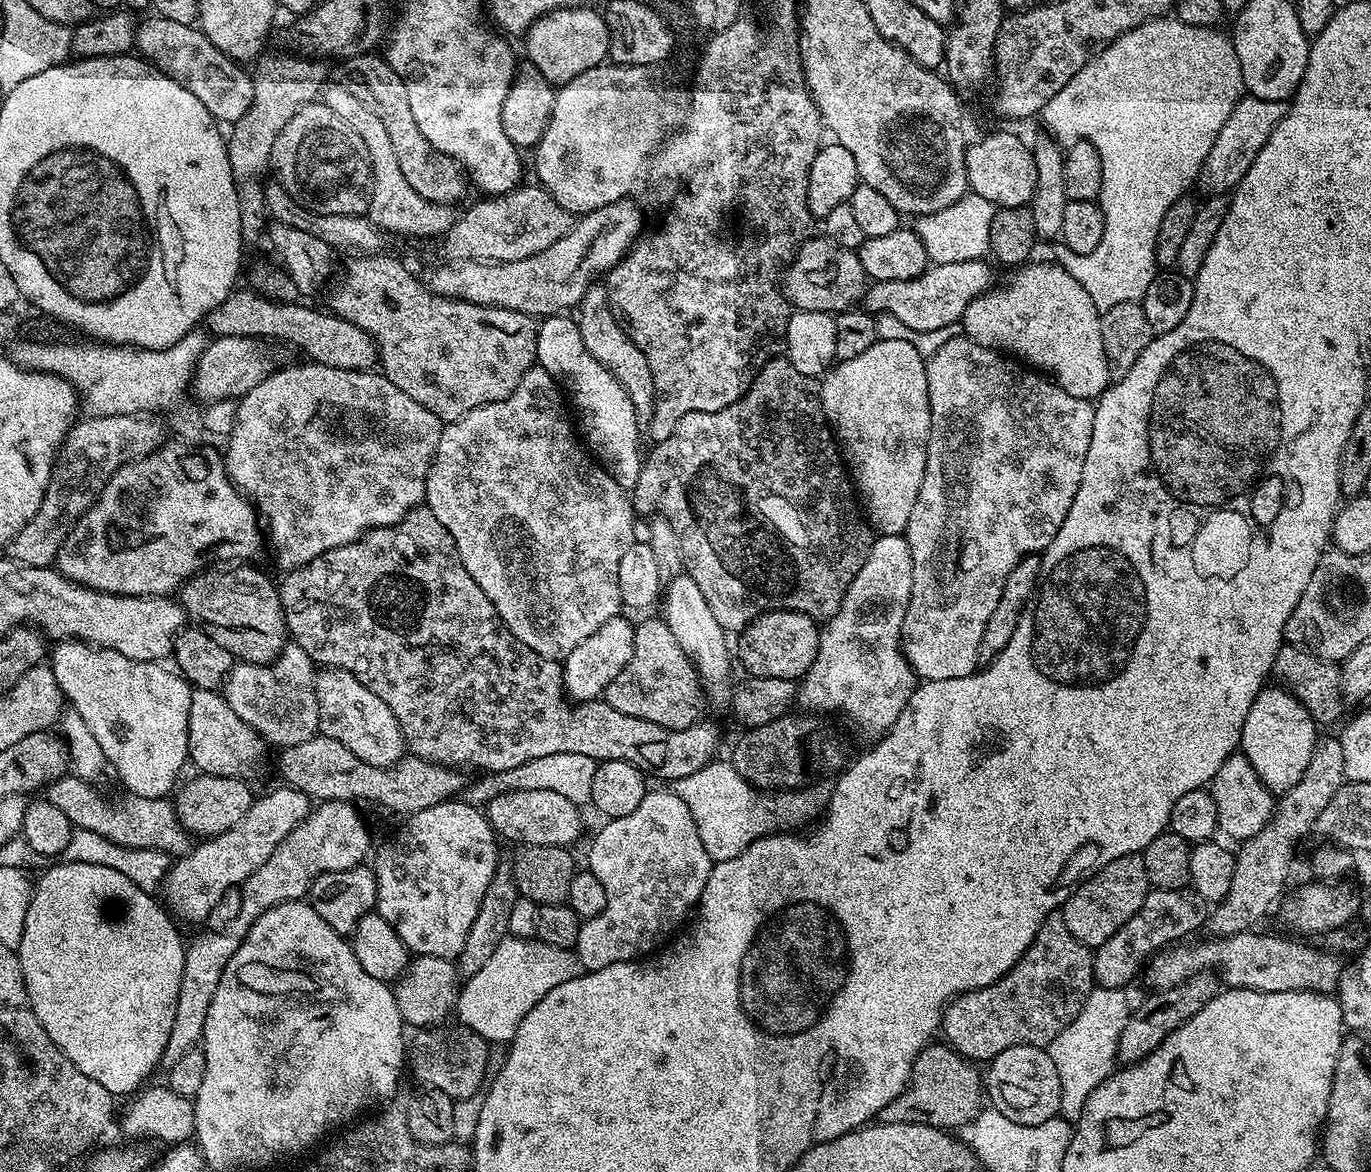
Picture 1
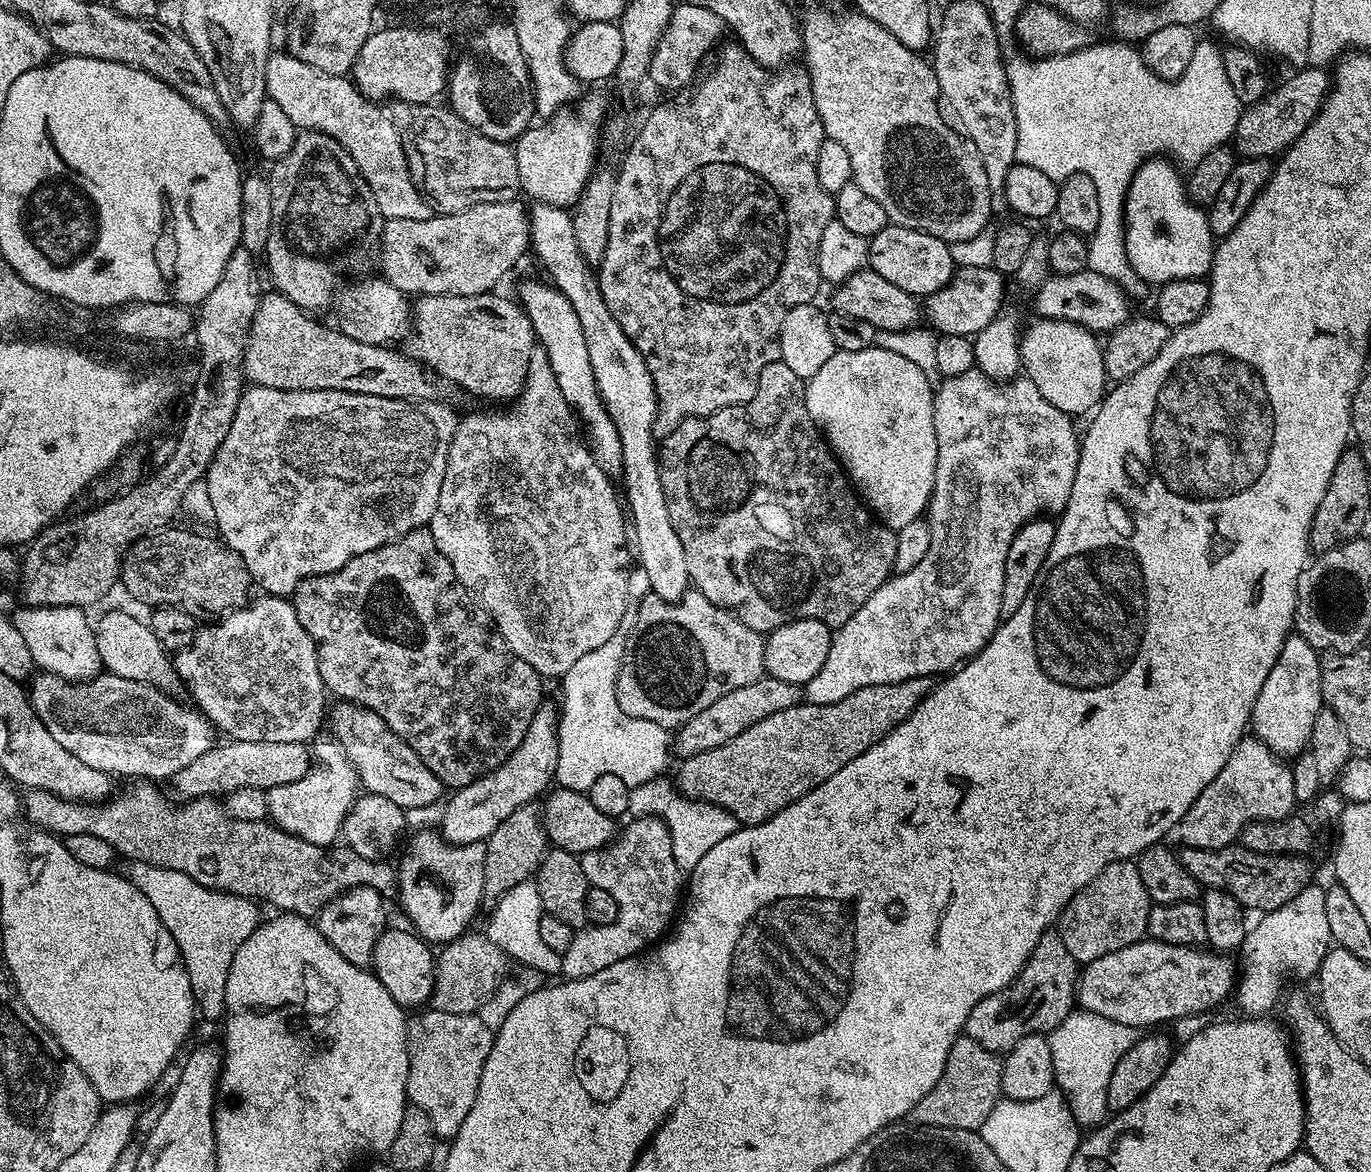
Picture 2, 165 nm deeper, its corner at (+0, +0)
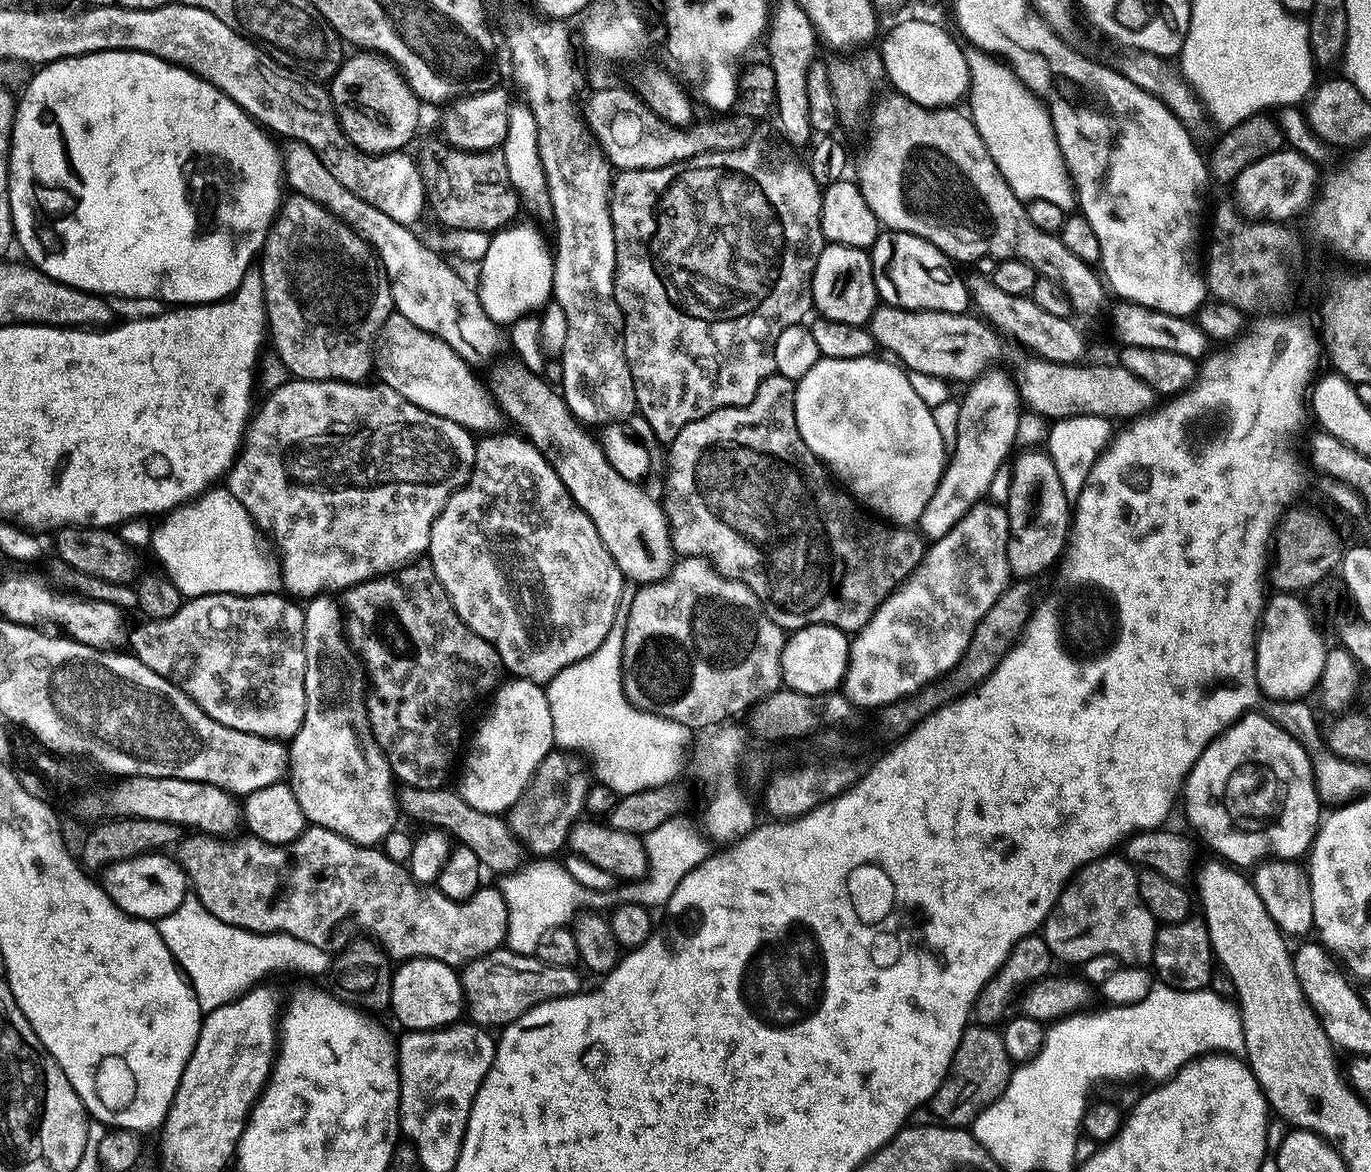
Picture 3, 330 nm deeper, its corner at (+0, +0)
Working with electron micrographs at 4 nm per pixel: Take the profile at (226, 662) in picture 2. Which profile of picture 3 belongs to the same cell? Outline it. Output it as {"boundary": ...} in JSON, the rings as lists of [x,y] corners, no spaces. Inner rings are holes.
{"boundary":[[[267,592],[261,596],[239,596],[238,594],[206,594],[185,599],[180,605],[178,614],[161,620],[145,619],[136,629],[131,629],[131,655],[136,656],[154,674],[162,674],[162,678],[169,680],[178,690],[182,690],[195,702],[202,711],[210,714],[214,722],[222,722],[222,726],[230,726],[230,730],[242,730],[246,734],[261,736],[267,740],[291,741],[294,734],[302,726],[302,718],[306,714],[306,650],[304,649],[304,610],[295,599],[284,594]]]}

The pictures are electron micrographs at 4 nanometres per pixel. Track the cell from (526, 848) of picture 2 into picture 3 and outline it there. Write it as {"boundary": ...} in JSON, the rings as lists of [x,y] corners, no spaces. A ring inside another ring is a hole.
{"boundary":[[[556,750],[546,758],[542,758],[526,790],[506,813],[512,833],[533,857],[555,857],[556,851],[567,845],[572,825],[581,819],[584,812],[584,799],[590,787],[590,776],[586,768],[584,773],[583,766],[575,764],[571,759],[573,759],[571,755],[561,754]]]}

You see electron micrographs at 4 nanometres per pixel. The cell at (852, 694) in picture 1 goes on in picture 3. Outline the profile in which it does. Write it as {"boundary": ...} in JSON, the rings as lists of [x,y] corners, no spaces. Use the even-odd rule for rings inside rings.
{"boundary":[[[987,370],[977,376],[967,385],[968,393],[960,400],[960,409],[956,412],[956,441],[951,441],[950,455],[947,457],[944,473],[938,482],[938,490],[926,502],[926,510],[922,510],[922,518],[918,525],[918,531],[925,541],[935,542],[941,540],[950,530],[978,503],[985,499],[984,496],[992,488],[1000,467],[1009,463],[1013,455],[1012,447],[1016,444],[1016,435],[1020,432],[1020,408],[1022,401],[1018,391],[1018,384],[1004,372]]]}

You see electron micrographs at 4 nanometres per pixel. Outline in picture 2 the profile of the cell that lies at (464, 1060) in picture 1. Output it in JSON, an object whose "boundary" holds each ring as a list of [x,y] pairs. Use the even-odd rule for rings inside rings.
{"boundary":[[[424,1011],[416,1014],[421,1016],[413,1015],[408,1022],[406,1090],[411,1107],[421,1108],[428,1115],[437,1137],[451,1138],[462,1130],[462,1122],[466,1122],[466,1114],[470,1114],[470,1106],[474,1106],[494,1032],[476,1014]]]}

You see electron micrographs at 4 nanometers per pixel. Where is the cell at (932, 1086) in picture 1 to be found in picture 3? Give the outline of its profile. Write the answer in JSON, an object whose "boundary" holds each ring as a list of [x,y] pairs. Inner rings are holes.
{"boundary":[[[969,1026],[958,1042],[952,1064],[948,1068],[942,1086],[926,1105],[931,1119],[941,1126],[964,1128],[978,1118],[986,1106],[990,1106],[1006,1090],[1012,1077],[1013,1060],[1007,1056],[1001,1033],[992,1026]]]}

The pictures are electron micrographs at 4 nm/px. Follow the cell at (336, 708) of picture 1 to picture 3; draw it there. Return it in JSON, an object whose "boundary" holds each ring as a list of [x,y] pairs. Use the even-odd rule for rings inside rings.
{"boundary":[[[401,785],[397,789],[399,811],[424,826],[441,829],[463,847],[472,850],[481,865],[492,872],[507,874],[521,867],[526,852],[503,815],[477,810],[461,798],[459,791],[451,788],[424,788]]]}

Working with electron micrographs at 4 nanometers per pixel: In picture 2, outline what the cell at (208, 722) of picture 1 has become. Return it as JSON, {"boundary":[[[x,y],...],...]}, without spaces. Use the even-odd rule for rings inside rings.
{"boundary":[[[108,612],[100,621],[95,621],[94,627],[101,665],[111,675],[130,678],[130,682],[153,684],[169,696],[181,695],[182,685],[175,663],[170,659],[169,653],[164,651],[158,638],[154,638],[151,627],[145,621],[143,624],[138,617],[131,616],[128,612]]]}

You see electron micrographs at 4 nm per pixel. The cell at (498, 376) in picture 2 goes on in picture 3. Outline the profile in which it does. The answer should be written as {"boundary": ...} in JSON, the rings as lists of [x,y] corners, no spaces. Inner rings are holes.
{"boundary":[[[519,359],[504,360],[496,364],[486,375],[486,387],[492,393],[492,399],[499,404],[500,411],[509,421],[517,424],[519,431],[527,439],[535,444],[536,449],[548,461],[550,466],[562,478],[562,486],[566,486],[568,493],[574,498],[574,502],[594,522],[598,530],[598,538],[610,550],[610,558],[622,570],[624,577],[635,580],[637,584],[652,584],[655,580],[661,580],[668,575],[674,563],[672,551],[672,539],[668,533],[668,519],[664,516],[664,509],[659,499],[651,500],[640,489],[641,485],[635,480],[622,478],[614,466],[606,458],[606,454],[600,448],[600,441],[595,435],[592,436],[587,427],[573,416],[572,411],[566,406],[563,395],[555,387],[551,388],[543,379],[541,373],[532,372]]]}

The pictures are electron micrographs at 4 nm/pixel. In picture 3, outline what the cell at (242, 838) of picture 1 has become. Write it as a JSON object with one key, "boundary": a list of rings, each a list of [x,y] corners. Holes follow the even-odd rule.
{"boundary":[[[321,594],[313,596],[303,605],[304,610],[304,649],[306,650],[306,714],[302,718],[302,726],[298,734],[294,734],[288,750],[288,770],[286,773],[287,783],[292,785],[294,798],[298,798],[298,806],[302,806],[302,814],[309,825],[317,824],[326,830],[334,830],[342,838],[346,838],[355,844],[367,844],[369,846],[379,845],[379,840],[384,840],[392,832],[398,817],[397,793],[394,791],[394,780],[392,768],[388,760],[382,754],[382,750],[376,744],[372,736],[372,727],[368,721],[368,702],[366,699],[366,673],[362,667],[362,661],[352,650],[352,645],[342,625],[342,612],[331,595]]]}

